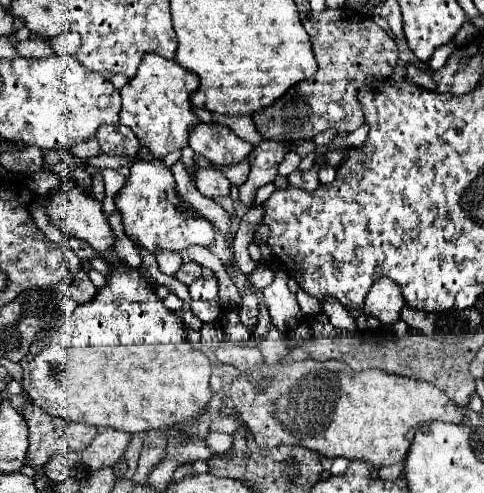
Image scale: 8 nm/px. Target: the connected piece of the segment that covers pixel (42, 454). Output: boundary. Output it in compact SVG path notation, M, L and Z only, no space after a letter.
M26 403L22 417L28 423L28 437L30 437L30 447L26 453L26 463L30 467L44 467L52 457L56 457L58 453L62 453L62 449L74 449L74 451L84 451L94 437L98 435L98 429L86 423L76 423L76 421L66 421L60 417L50 417L48 413L40 411L40 407L36 407L34 403Z

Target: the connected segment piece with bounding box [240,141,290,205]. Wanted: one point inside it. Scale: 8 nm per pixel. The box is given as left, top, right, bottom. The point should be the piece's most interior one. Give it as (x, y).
(264, 161)

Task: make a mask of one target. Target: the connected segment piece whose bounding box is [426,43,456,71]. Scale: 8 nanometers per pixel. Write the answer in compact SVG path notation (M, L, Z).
M446 43L446 45L442 45L442 47L438 47L436 51L434 51L434 55L432 55L432 59L430 61L426 61L426 67L428 69L432 69L432 71L436 71L436 69L440 69L444 63L446 63L446 59L452 55L452 51L454 51L454 43Z

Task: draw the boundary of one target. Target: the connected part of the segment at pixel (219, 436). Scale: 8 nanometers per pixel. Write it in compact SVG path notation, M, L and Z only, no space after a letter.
M208 433L206 445L208 445L212 451L216 451L216 453L224 453L224 451L230 449L232 437L226 435L226 433Z

